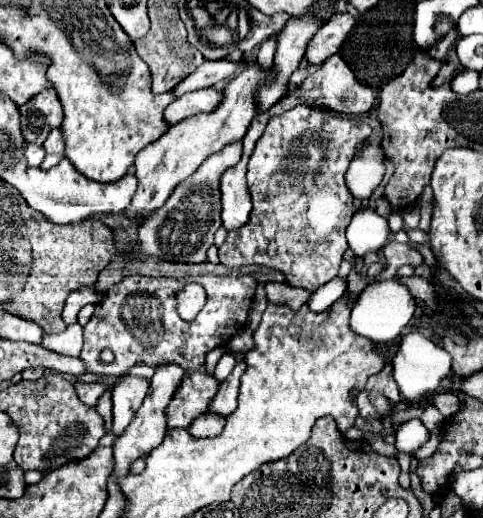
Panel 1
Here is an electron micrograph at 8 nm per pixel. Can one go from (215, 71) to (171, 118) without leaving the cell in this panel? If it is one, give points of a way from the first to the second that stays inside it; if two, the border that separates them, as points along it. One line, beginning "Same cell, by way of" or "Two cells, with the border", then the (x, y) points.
Two cells, with the border (175, 97), (183, 96), (188, 92), (203, 90), (204, 88), (217, 88), (221, 90)

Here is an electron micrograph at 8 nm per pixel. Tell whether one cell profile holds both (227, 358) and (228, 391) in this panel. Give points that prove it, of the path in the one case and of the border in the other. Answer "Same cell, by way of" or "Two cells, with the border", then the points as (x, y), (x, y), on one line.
Two cells, with the border (221, 383), (232, 373), (232, 370), (234, 370), (240, 358)

